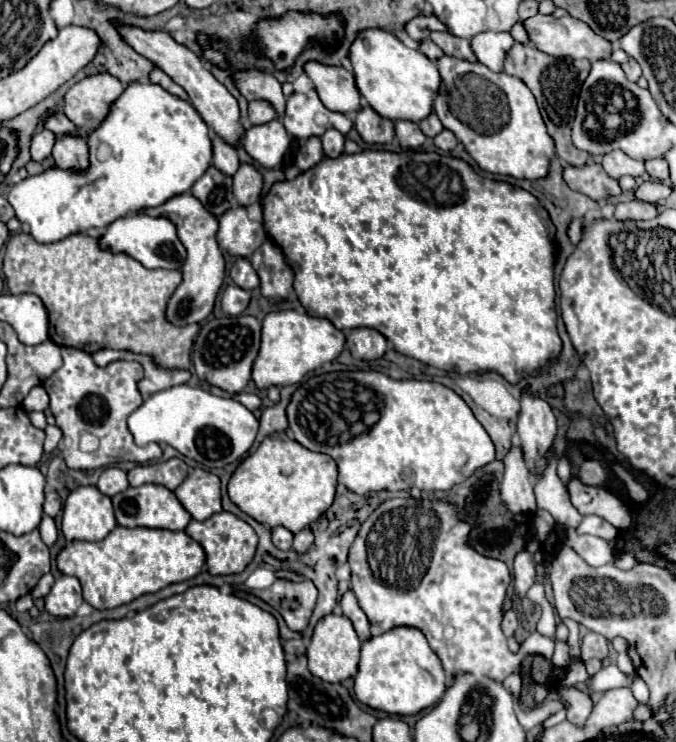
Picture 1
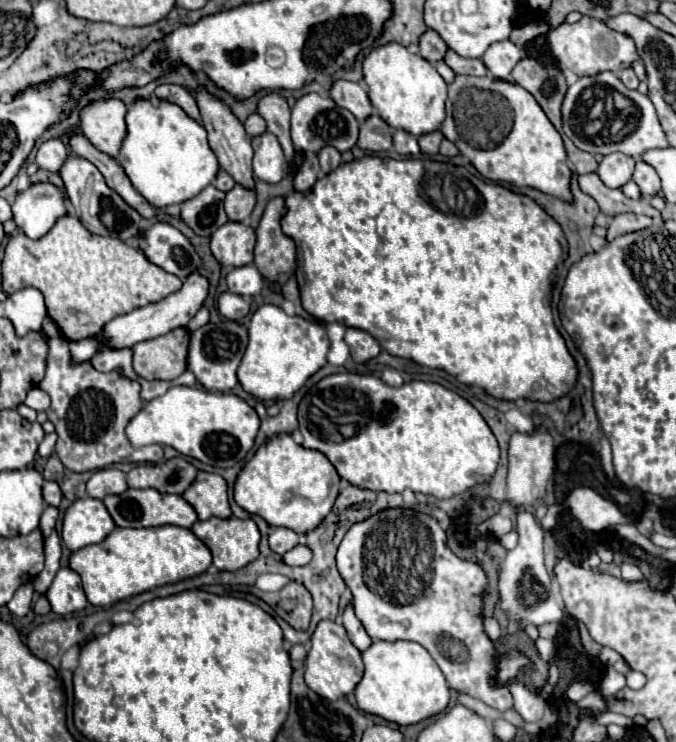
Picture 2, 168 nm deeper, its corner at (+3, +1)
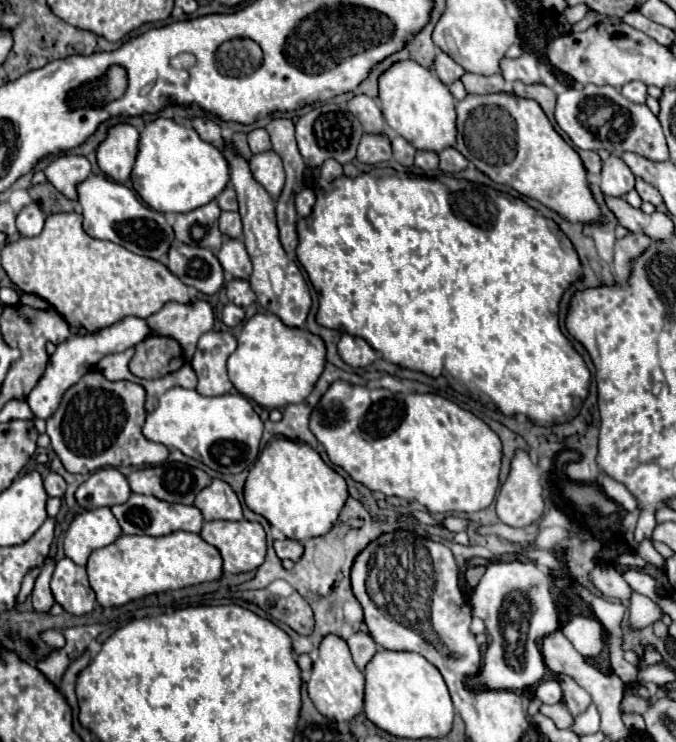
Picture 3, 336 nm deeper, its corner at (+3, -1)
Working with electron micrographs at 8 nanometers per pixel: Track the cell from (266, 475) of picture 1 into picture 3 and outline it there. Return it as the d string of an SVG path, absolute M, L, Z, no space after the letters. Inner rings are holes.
M284 437L272 439L260 453L258 461L248 473L244 485L246 505L266 517L270 525L278 527L288 539L304 543L310 537L324 535L336 523L346 499L348 485L318 451L306 443L296 443Z

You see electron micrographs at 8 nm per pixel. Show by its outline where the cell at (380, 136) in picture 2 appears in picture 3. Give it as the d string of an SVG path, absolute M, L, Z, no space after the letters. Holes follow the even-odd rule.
M364 135L360 145L358 145L358 157L356 159L360 163L366 163L366 165L390 161L392 149L390 149L388 137L384 137L384 135Z

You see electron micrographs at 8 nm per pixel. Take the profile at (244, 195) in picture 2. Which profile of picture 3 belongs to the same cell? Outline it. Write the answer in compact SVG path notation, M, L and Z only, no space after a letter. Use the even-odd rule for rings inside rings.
M224 211L220 215L220 233L224 239L240 239L242 237L240 215L232 211Z

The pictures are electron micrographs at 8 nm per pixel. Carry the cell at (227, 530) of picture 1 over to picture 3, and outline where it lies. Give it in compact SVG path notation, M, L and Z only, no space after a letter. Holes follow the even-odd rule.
M208 521L200 537L214 545L224 559L224 571L256 571L266 557L266 533L260 523L252 521Z

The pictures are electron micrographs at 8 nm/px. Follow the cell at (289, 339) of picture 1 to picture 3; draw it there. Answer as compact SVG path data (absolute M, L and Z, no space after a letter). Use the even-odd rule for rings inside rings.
M258 313L254 315L238 335L238 347L236 351L228 357L228 377L232 385L248 399L256 401L258 405L266 409L282 409L292 403L302 403L312 387L316 385L322 369L324 369L324 359L326 357L326 347L318 335L312 335L306 329L294 329L286 327L276 315L272 313Z

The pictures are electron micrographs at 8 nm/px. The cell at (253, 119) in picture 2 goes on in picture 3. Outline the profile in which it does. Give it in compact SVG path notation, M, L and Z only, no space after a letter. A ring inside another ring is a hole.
M256 129L256 131L248 133L248 145L250 145L250 149L252 149L254 155L272 149L272 145L270 145L270 137L268 137L266 129Z

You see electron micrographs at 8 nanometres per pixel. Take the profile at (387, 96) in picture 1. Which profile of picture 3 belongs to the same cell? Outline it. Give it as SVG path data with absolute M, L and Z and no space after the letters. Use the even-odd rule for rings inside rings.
M400 61L392 65L378 79L380 85L380 105L386 123L404 137L416 151L440 153L446 147L456 145L456 99L450 95L448 87L416 61Z

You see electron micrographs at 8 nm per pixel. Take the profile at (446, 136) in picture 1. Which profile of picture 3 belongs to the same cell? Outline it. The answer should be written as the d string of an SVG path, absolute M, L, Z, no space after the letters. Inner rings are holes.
M454 147L444 149L444 153L440 153L440 171L444 173L460 173L462 169L466 169L466 165L468 165L468 159Z

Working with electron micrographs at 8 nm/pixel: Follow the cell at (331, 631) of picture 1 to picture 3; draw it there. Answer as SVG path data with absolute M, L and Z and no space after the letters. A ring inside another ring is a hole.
M326 635L320 645L318 661L312 667L312 679L308 683L308 693L314 707L328 719L334 721L354 721L364 711L364 673L356 669L350 649L344 639L336 635Z

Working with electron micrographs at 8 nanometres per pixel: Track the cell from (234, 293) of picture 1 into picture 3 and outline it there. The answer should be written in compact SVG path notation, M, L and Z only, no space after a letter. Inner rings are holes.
M228 303L228 305L224 307L224 311L222 311L222 321L224 321L226 327L236 327L238 323L244 321L244 309Z

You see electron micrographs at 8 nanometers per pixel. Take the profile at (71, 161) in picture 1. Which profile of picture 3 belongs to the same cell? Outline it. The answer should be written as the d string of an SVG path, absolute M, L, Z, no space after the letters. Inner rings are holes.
M92 175L88 177L88 181L82 181L78 185L78 195L84 215L84 229L88 235L118 243L136 255L150 257L156 261L164 261L168 257L168 251L174 245L172 227L168 225L162 213L140 203L138 197L126 185L100 175Z

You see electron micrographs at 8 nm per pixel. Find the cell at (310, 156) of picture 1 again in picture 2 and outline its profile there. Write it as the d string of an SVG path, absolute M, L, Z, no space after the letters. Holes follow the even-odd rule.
M306 155L302 165L298 167L296 175L294 175L294 189L296 191L308 191L312 187L312 183L316 183L316 179L320 177L320 163L316 155Z

